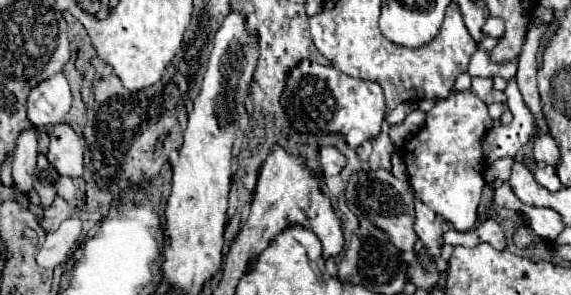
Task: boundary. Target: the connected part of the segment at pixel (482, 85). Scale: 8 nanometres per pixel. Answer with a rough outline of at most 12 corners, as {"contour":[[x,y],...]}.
{"contour":[[472,77],[472,93],[484,103],[506,103],[492,79]]}

